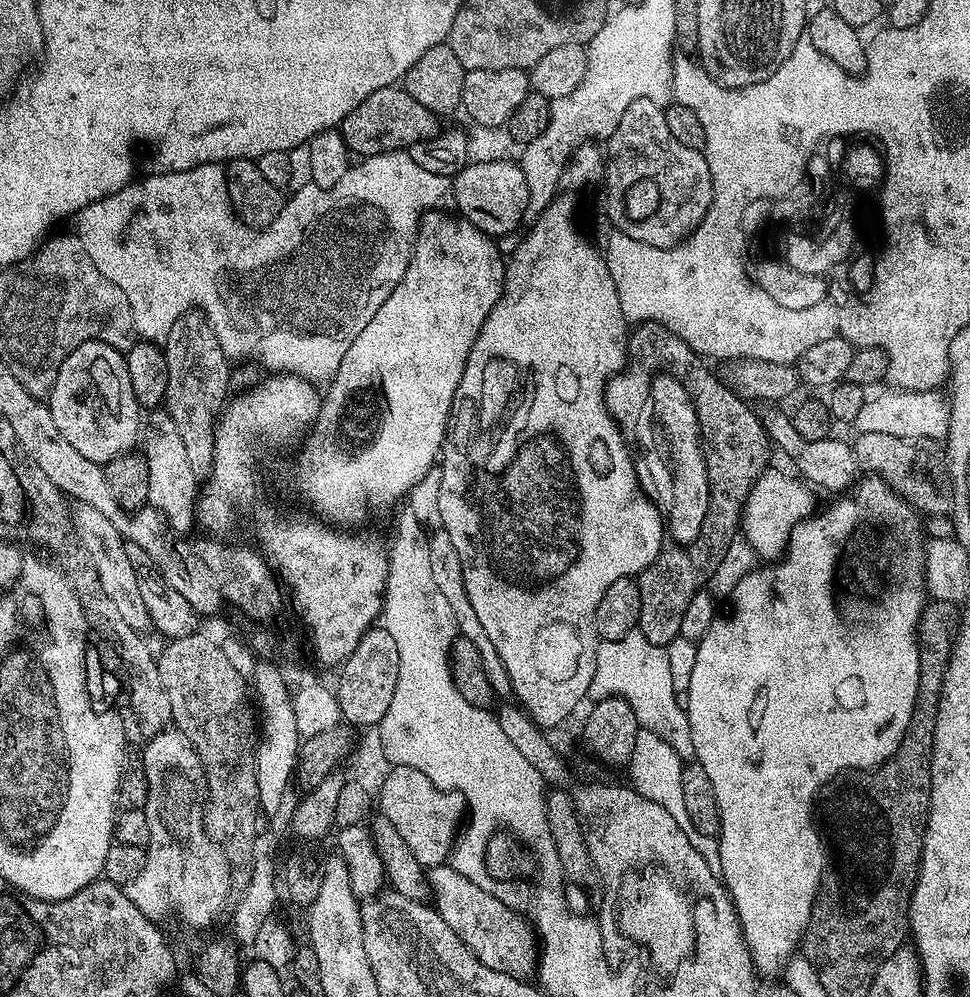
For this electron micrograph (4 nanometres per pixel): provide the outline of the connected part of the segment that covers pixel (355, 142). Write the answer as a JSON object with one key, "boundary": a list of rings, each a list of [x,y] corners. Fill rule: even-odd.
{"boundary":[[[402,86],[379,88],[366,98],[366,102],[358,102],[350,114],[338,125],[338,130],[346,142],[349,153],[357,157],[377,156],[383,152],[398,152],[411,149],[420,140],[434,138],[442,130],[441,117],[437,113],[426,110],[418,98],[414,98]]]}

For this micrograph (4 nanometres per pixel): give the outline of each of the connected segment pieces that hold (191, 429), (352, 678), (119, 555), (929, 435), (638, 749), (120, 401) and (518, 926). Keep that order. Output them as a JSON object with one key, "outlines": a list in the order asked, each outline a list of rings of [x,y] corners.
{"outlines":[[[[194,310],[185,312],[174,322],[162,347],[167,364],[164,410],[170,414],[181,435],[190,470],[197,480],[204,480],[212,472],[214,430],[228,398],[230,362],[207,319]]],[[[383,626],[369,628],[367,634],[354,646],[354,654],[339,665],[340,681],[334,684],[340,714],[345,725],[368,728],[379,725],[390,710],[394,686],[398,686],[398,645]]],[[[79,504],[71,513],[73,532],[79,538],[80,545],[86,550],[91,562],[94,564],[94,570],[101,579],[102,590],[106,593],[106,598],[113,600],[114,607],[120,611],[121,617],[125,623],[129,623],[130,628],[138,633],[150,630],[152,618],[146,606],[145,589],[140,584],[140,576],[128,560],[126,541],[121,536],[116,527],[107,519],[106,514],[99,513],[94,507]]],[[[892,388],[890,392],[878,396],[871,395],[863,404],[858,416],[852,423],[857,433],[881,433],[902,439],[927,442],[926,440],[943,441],[949,430],[951,403],[929,388],[926,391],[906,391]]],[[[641,728],[640,733],[634,738],[634,754],[626,765],[626,771],[632,775],[631,787],[635,788],[638,794],[650,798],[650,802],[658,802],[658,806],[662,806],[662,810],[666,810],[666,814],[670,814],[674,822],[678,822],[682,834],[690,838],[690,846],[694,846],[694,850],[702,854],[706,866],[710,866],[712,872],[719,873],[720,846],[717,837],[702,834],[702,830],[698,830],[694,822],[690,822],[690,814],[686,814],[686,802],[682,798],[683,769],[681,756],[674,750],[674,746],[670,746],[670,742],[666,742],[666,738]]],[[[101,340],[78,346],[62,362],[52,391],[46,397],[58,434],[82,458],[90,458],[90,462],[101,466],[120,454],[129,453],[140,438],[142,409],[134,398],[124,357],[125,353]]],[[[451,863],[435,864],[426,873],[431,888],[430,900],[442,922],[462,938],[478,959],[508,976],[528,978],[531,972],[533,975],[538,964],[538,940],[534,932],[532,937],[531,930],[527,928],[529,925],[519,911],[508,908],[492,894],[486,894],[482,886],[474,886],[474,882],[458,874]]]]}

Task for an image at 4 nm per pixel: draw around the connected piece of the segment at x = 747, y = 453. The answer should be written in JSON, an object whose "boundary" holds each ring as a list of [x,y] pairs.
{"boundary":[[[649,320],[643,321],[639,325],[640,328],[635,329],[634,332],[634,352],[635,354],[641,356],[648,356],[648,360],[658,361],[662,370],[666,370],[667,375],[671,376],[674,380],[680,380],[684,384],[684,389],[687,390],[689,396],[692,398],[692,405],[694,410],[698,414],[698,426],[700,427],[700,438],[702,441],[702,447],[704,449],[704,460],[708,463],[708,489],[710,490],[710,502],[708,503],[708,520],[704,523],[704,529],[702,534],[698,534],[698,538],[693,544],[687,546],[668,546],[665,547],[658,554],[658,558],[654,558],[654,562],[650,566],[646,566],[646,570],[640,573],[638,577],[638,583],[640,585],[641,592],[641,612],[640,612],[640,621],[638,625],[638,630],[641,634],[646,637],[650,642],[661,646],[667,646],[673,639],[680,636],[680,627],[682,626],[682,616],[686,611],[686,606],[690,605],[690,600],[694,598],[698,592],[705,587],[712,579],[712,576],[715,572],[722,566],[722,558],[726,555],[726,550],[729,549],[730,544],[738,537],[738,533],[742,528],[742,517],[744,514],[744,503],[746,498],[750,494],[750,490],[754,486],[754,482],[758,482],[758,478],[765,470],[769,467],[768,464],[768,448],[770,449],[770,439],[766,430],[762,426],[762,422],[759,417],[756,416],[756,409],[751,403],[747,400],[743,400],[738,393],[733,392],[731,388],[728,387],[727,383],[723,379],[720,380],[707,368],[704,364],[699,364],[699,360],[702,360],[701,353],[696,352],[692,349],[686,341],[682,338],[678,338],[678,334],[671,332],[666,326],[662,326],[658,322],[650,322]]]}

